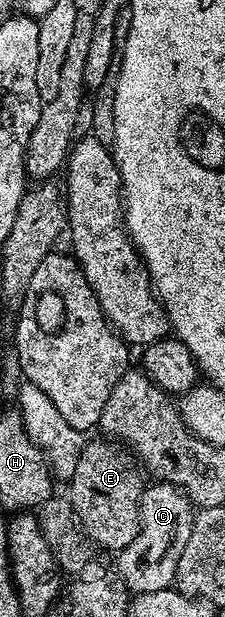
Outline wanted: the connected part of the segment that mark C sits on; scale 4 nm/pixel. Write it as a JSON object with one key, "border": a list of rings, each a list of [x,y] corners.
{"border":[[[151,482],[144,487],[139,503],[137,538],[117,556],[118,575],[132,593],[155,592],[174,585],[177,562],[181,562],[181,550],[185,550],[185,542],[189,542],[194,521],[193,505],[180,488],[162,482]]]}

